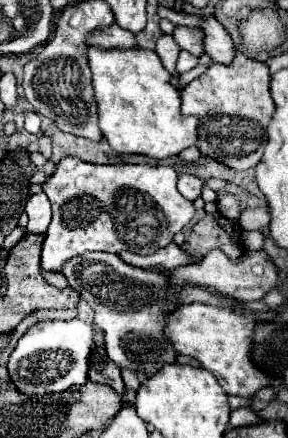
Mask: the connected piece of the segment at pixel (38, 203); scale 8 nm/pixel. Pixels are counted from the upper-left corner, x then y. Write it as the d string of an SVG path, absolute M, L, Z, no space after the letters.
M41 192L35 194L27 200L25 212L29 216L29 224L27 224L27 232L33 234L45 234L45 228L49 226L49 198Z

